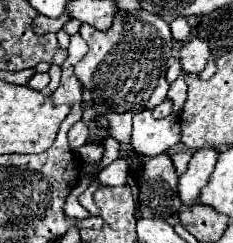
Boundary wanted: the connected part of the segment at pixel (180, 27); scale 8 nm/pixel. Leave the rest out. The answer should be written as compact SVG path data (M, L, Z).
M175 18L171 22L171 32L173 32L173 38L175 40L185 42L189 38L189 34L191 34L191 28L189 28L189 24L187 24L185 18Z

